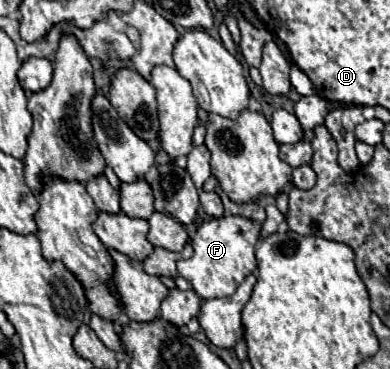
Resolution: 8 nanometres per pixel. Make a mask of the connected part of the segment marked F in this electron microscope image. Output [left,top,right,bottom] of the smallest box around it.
[177,215,261,299]

